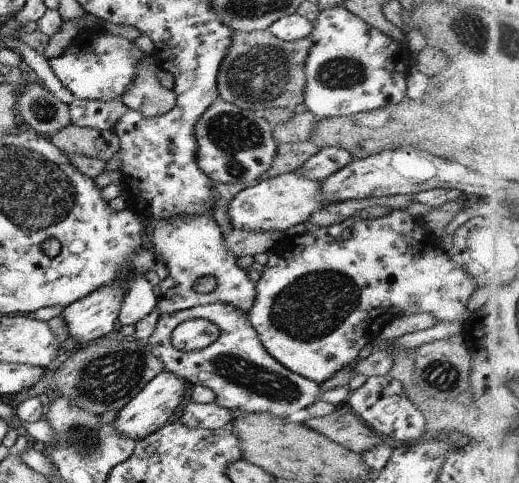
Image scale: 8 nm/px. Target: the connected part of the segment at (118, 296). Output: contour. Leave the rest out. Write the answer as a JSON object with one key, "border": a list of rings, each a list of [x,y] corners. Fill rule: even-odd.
{"border":[[[115,279],[97,290],[92,290],[85,297],[65,306],[60,312],[69,337],[76,341],[76,346],[84,346],[107,335],[118,319],[124,286]]]}

